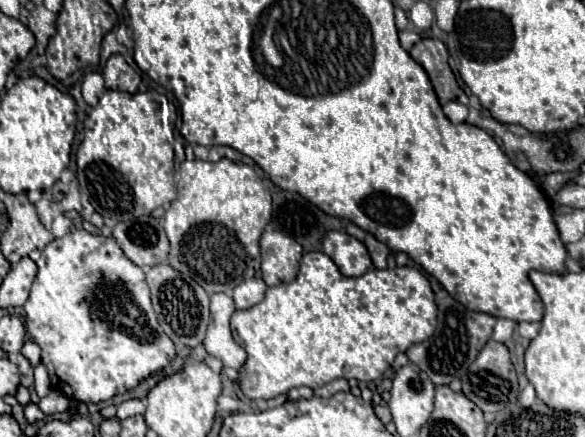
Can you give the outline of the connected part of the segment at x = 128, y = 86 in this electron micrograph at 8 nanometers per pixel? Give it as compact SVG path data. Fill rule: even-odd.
M120 54L109 58L102 70L104 85L109 90L121 90L133 94L141 83L141 76Z

